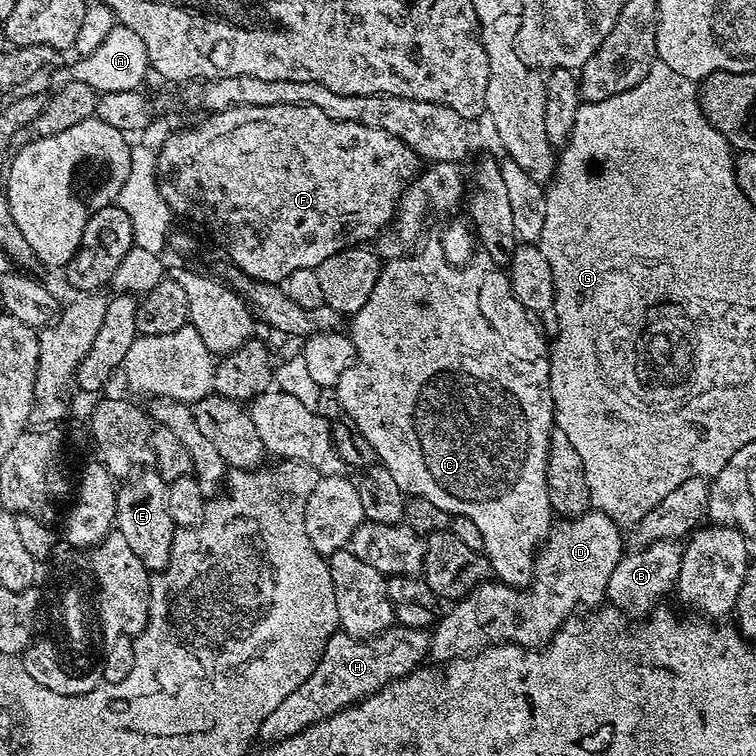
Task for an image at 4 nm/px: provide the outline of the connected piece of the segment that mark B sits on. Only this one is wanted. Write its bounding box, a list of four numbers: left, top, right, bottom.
[605,539,684,613]

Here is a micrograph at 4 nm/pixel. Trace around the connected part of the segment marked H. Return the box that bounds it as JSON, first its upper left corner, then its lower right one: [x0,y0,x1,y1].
[259,626,430,742]

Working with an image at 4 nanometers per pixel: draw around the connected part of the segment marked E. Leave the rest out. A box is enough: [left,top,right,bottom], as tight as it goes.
[115,470,178,574]

